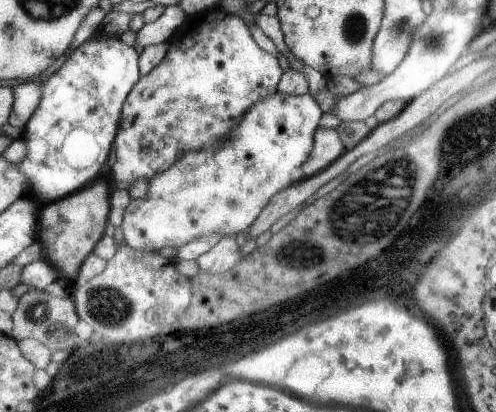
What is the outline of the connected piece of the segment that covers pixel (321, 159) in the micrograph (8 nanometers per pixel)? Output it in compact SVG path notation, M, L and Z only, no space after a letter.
M318 127L314 132L313 150L300 168L300 176L307 178L329 167L338 156L346 151L337 131L332 128Z

